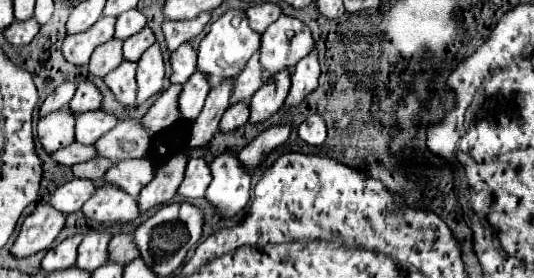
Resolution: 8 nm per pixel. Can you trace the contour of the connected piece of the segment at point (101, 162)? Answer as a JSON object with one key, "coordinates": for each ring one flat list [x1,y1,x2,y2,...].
{"coordinates":[[92,157,90,161,86,163,80,163,80,165,74,165,72,167,72,173,76,177,86,177,86,179,100,179,104,177,104,173,112,167,112,161,108,161,108,157]]}

